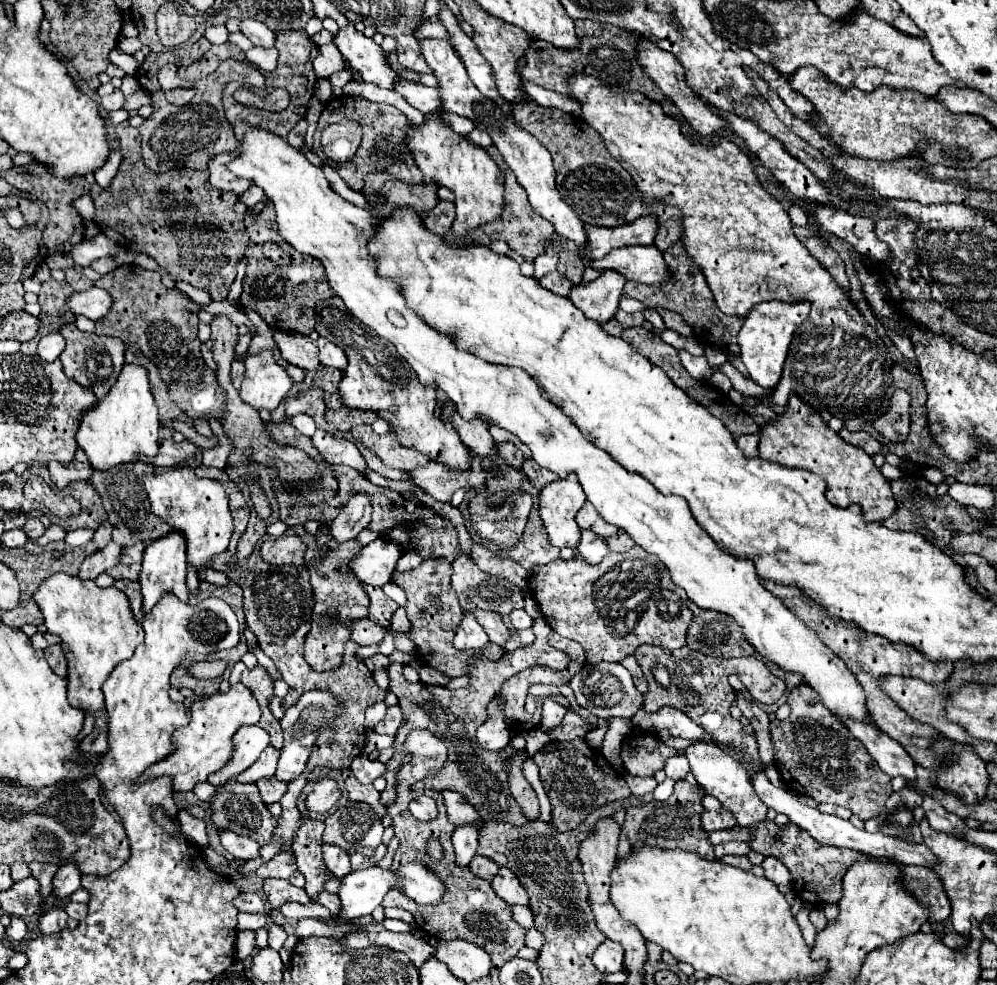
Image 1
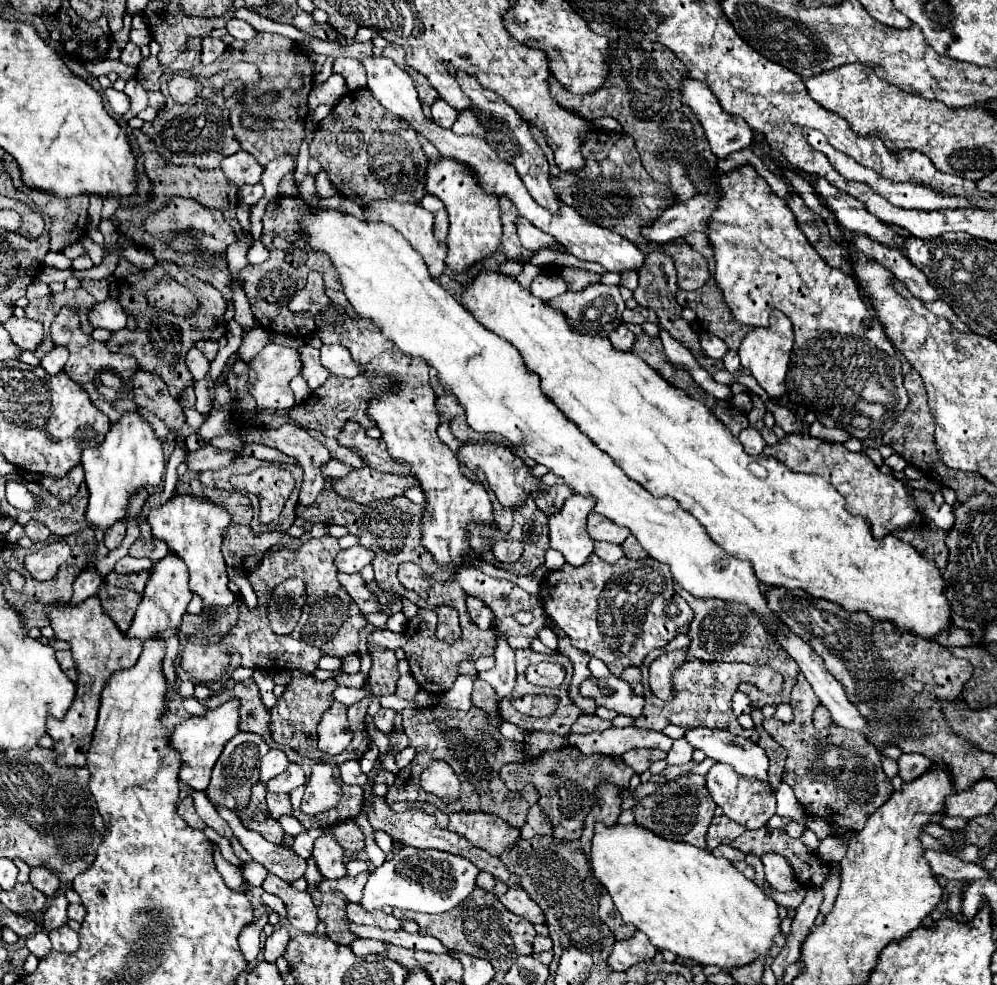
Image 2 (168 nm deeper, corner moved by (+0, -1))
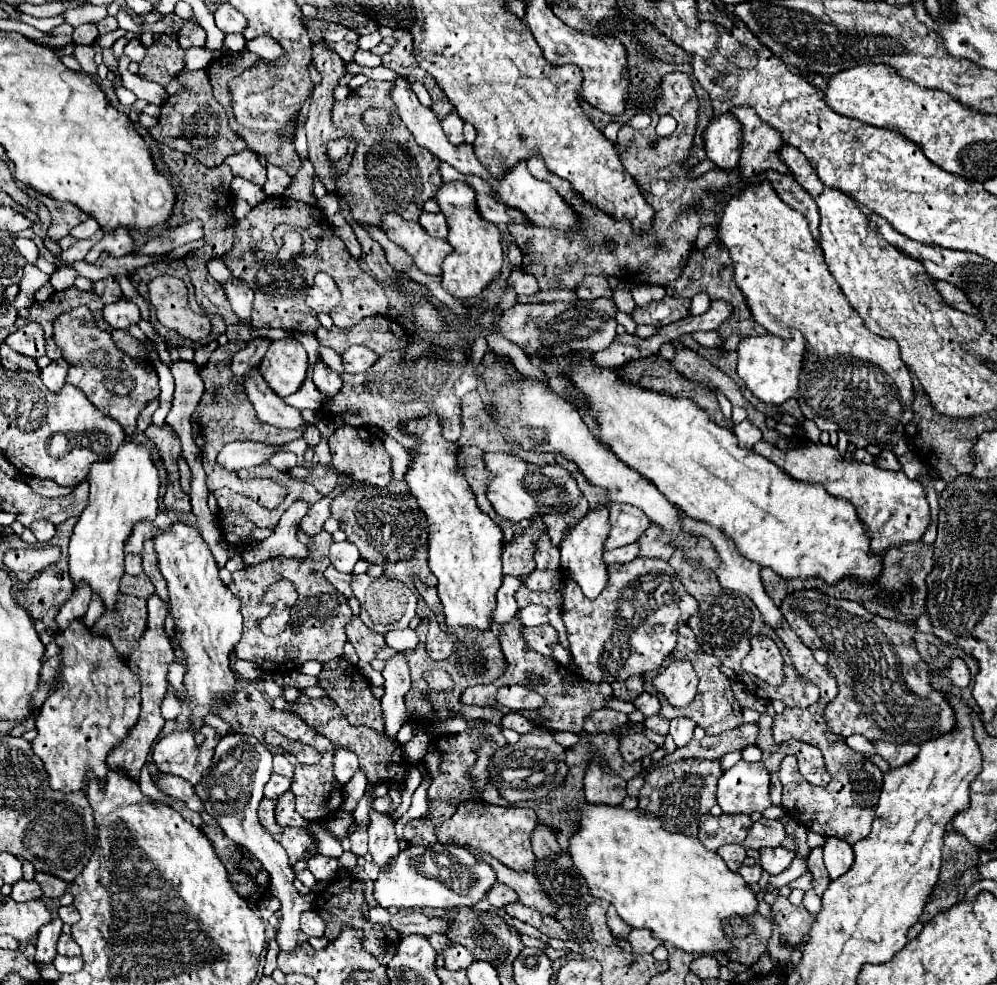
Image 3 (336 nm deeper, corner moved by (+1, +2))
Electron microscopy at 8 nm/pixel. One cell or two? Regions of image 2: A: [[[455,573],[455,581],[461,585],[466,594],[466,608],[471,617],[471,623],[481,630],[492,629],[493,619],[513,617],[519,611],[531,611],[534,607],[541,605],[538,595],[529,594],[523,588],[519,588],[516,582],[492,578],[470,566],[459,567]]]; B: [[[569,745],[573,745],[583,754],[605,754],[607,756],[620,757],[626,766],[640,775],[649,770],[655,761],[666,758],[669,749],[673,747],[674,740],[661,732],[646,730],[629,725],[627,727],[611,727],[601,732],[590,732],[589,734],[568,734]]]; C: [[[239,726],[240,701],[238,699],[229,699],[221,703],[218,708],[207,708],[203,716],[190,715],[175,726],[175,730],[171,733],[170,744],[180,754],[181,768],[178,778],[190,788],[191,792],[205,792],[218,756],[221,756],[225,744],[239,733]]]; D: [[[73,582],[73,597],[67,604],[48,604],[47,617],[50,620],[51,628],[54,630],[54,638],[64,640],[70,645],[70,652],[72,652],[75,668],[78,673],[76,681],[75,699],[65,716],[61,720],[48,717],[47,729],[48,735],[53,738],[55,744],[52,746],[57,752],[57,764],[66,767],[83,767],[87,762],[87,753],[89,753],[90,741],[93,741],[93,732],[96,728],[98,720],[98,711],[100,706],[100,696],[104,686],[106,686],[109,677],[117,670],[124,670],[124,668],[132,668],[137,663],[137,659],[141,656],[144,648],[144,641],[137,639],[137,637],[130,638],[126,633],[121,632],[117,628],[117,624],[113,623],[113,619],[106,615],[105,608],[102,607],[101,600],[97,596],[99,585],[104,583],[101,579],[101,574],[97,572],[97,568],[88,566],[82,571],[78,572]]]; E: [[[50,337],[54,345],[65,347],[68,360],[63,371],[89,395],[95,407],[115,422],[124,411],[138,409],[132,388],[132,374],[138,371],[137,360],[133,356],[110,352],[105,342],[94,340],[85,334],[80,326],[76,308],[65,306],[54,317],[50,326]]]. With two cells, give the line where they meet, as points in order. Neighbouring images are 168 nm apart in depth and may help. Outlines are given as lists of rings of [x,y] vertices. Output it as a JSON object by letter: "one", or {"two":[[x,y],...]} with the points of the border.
{"A":{"two":[[466,597],[478,598],[494,618]]},"B":{"two":[[666,753],[658,748],[633,747],[619,756]]},"C":"one","D":{"two":[[96,595],[89,595],[74,604],[71,601]]},"E":"one"}

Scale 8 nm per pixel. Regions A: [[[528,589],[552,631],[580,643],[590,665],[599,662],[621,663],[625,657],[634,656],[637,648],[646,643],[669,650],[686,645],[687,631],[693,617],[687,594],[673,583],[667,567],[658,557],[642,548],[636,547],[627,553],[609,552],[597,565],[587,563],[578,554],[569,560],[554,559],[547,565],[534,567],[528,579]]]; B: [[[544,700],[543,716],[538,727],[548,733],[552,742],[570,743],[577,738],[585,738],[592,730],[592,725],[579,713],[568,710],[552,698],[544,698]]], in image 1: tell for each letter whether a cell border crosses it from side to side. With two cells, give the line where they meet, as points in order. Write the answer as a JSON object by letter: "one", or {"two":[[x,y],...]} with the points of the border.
{"A":"one","B":{"two":[[567,709],[560,722],[547,732]]}}

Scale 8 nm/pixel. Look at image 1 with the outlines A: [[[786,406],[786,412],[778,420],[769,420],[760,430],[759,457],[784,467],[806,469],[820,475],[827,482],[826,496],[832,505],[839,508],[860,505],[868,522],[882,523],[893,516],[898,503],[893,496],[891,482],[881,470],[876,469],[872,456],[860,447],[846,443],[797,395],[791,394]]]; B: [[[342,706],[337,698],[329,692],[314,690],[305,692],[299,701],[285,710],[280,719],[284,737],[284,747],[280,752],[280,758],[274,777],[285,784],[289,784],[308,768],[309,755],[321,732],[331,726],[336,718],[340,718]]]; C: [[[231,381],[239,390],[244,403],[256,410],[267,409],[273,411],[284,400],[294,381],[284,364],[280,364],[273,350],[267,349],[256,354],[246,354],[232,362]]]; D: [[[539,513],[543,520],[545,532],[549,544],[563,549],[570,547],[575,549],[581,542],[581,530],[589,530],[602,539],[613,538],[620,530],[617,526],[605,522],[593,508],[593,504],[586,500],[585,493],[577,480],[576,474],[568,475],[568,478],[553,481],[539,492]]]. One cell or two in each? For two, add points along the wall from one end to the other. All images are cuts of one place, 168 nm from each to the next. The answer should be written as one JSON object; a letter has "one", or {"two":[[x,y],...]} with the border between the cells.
{"A":"one","B":"one","C":{"two":[[241,358],[245,370],[239,389]]},"D":{"two":[[586,500],[575,515],[575,521],[580,530]]}}

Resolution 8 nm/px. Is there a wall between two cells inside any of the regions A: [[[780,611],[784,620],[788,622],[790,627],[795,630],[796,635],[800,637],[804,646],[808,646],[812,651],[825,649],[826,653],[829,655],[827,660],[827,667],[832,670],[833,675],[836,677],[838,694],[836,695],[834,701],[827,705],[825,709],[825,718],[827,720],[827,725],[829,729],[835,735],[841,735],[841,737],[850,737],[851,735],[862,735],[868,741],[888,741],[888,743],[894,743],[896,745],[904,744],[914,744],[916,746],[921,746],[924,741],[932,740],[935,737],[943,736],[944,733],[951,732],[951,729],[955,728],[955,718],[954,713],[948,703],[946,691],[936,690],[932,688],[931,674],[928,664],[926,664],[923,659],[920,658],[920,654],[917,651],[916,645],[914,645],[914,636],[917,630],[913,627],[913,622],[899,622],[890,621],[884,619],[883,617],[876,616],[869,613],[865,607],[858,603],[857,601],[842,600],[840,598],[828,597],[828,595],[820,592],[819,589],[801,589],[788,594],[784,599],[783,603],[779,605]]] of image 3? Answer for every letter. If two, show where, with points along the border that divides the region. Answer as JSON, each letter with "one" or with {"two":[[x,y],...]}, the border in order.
{"A":"one"}

